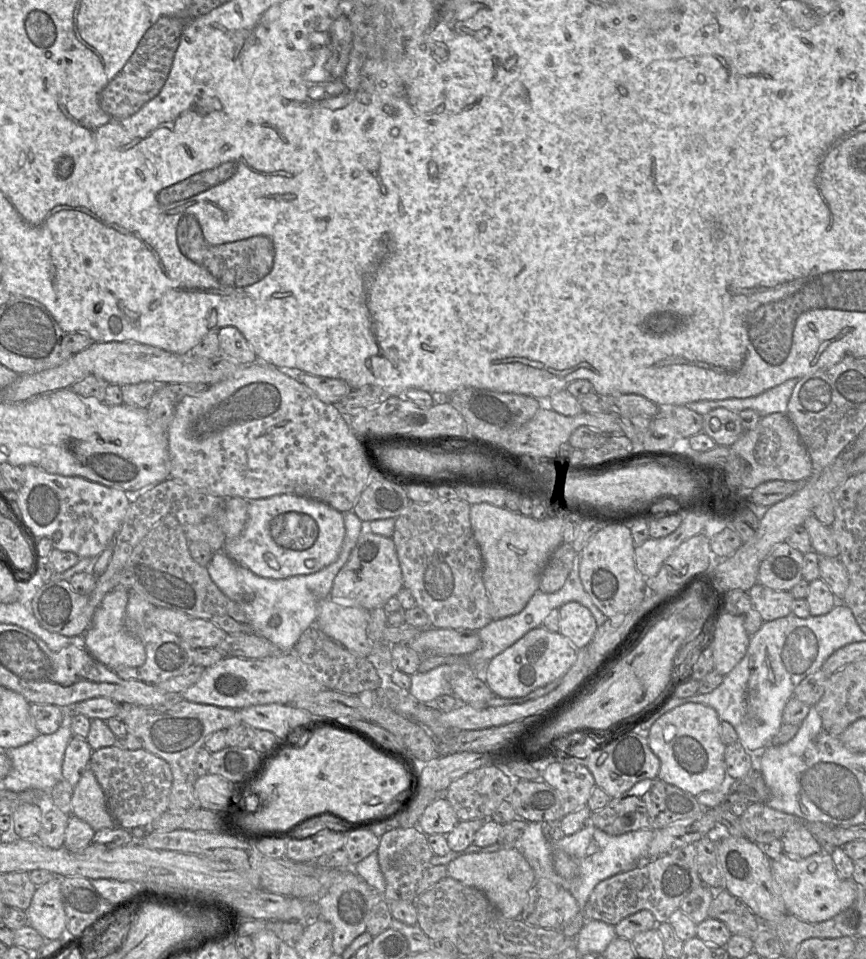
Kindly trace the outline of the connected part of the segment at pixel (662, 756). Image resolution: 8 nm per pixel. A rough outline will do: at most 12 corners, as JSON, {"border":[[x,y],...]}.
{"border":[[685,703],[651,726],[658,778],[696,797],[720,789],[717,712]]}

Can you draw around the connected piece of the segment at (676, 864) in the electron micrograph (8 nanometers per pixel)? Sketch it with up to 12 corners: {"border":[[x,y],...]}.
{"border":[[672,854],[599,882],[585,920],[668,922],[702,884]]}

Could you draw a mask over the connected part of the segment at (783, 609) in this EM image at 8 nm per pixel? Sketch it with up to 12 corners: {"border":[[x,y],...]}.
{"border":[[756,583],[748,595],[764,622],[792,613],[790,591]]}

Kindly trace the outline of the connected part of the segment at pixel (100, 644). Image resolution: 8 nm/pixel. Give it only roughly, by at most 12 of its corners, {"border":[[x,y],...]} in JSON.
{"border":[[128,590],[110,591],[84,634],[112,670],[140,667],[143,643],[124,626]]}

